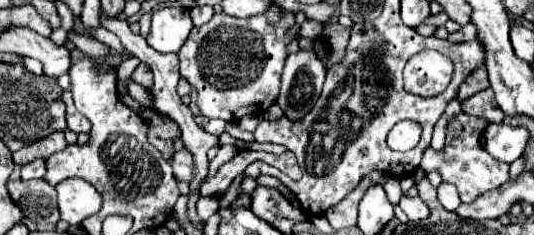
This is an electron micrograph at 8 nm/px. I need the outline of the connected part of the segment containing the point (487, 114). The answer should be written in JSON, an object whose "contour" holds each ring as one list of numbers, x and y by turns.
{"contour":[[485,89,481,93,475,93,475,97,467,97,465,101,461,101,461,109,467,115,473,117,481,117,489,123,501,123,503,121,503,113,493,97,493,89]]}

